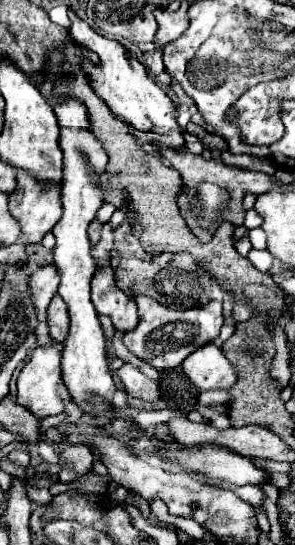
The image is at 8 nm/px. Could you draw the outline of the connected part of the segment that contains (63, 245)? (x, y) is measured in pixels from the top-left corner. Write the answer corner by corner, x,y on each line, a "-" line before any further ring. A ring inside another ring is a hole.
54,49
48,53
48,59
42,69
42,83
40,93
48,99
52,105
58,125
60,125
60,149
64,153
64,179
62,179
62,205
64,215
52,229
56,235
56,247
54,247
54,265
60,271
60,287
58,293
68,305
70,315
70,331
64,343
62,353
62,379
64,385
72,397
72,401
82,409
84,415
92,415
92,403
88,401
90,395
102,397
106,403
112,405
112,395
116,391
116,385
112,381
108,359
106,359
106,337
100,327
98,315
94,311
94,305
90,303
90,279
94,275
94,257
90,255
90,239
88,239
88,225
96,217
96,211
102,207
102,187
98,179
104,175
108,167
108,155
90,131
90,115
86,105
76,97
56,97
52,95
56,89
56,83
68,83
74,77
66,71
66,57
60,49

